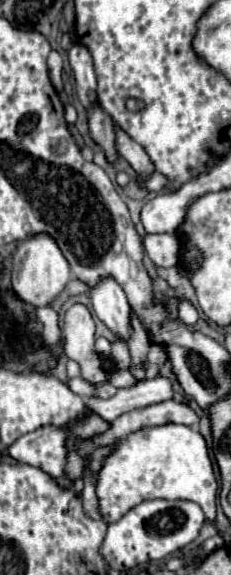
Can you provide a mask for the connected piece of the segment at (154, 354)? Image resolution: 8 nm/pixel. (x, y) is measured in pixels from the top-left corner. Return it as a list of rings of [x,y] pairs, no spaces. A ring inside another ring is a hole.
[[[154,345],[154,347],[150,347],[148,361],[150,361],[150,369],[146,369],[146,373],[144,373],[144,379],[152,379],[152,377],[158,373],[160,365],[164,365],[164,363],[166,363],[166,361],[164,361],[164,353],[162,353],[160,345]]]

